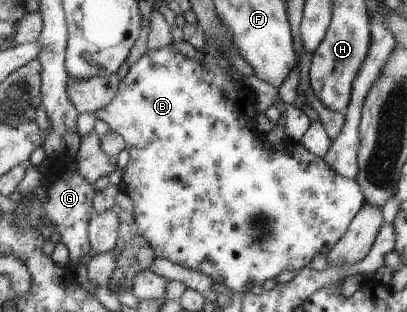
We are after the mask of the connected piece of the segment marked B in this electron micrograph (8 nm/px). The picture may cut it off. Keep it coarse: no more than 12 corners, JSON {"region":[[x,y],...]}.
{"region":[[147,49],[95,117],[156,258],[235,294],[364,207],[253,126],[223,54]]}

